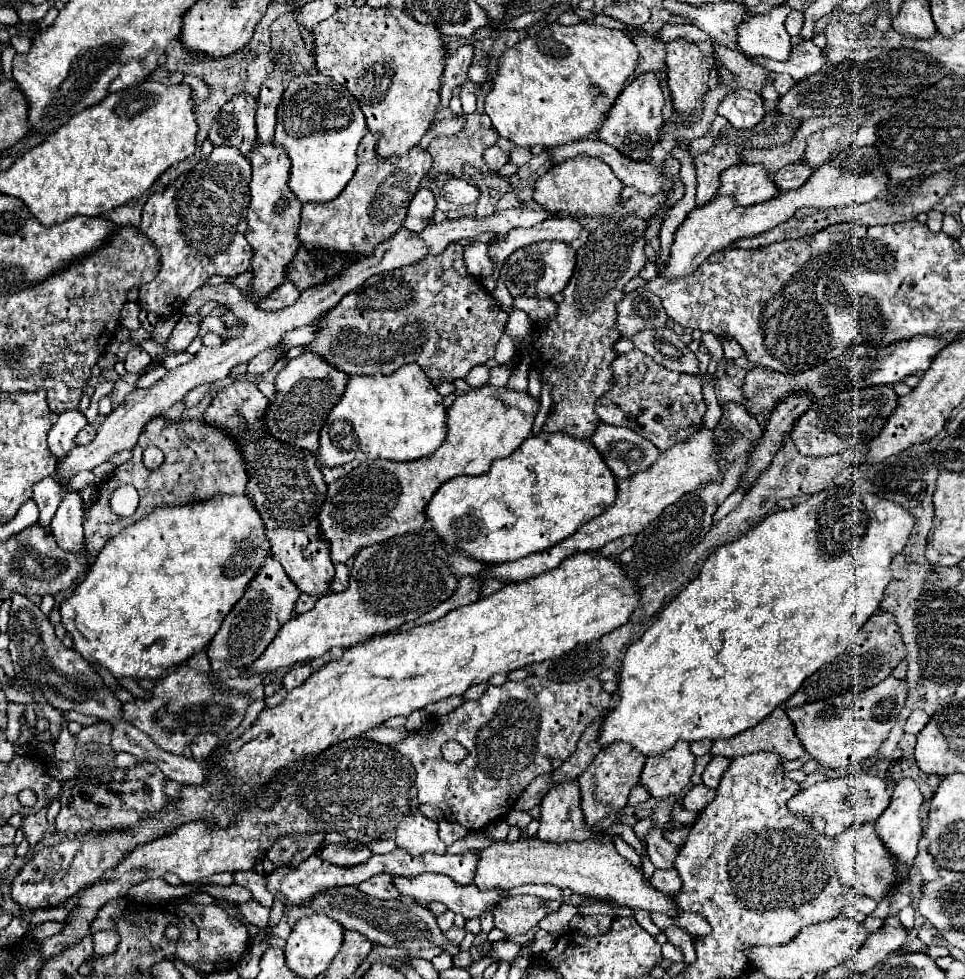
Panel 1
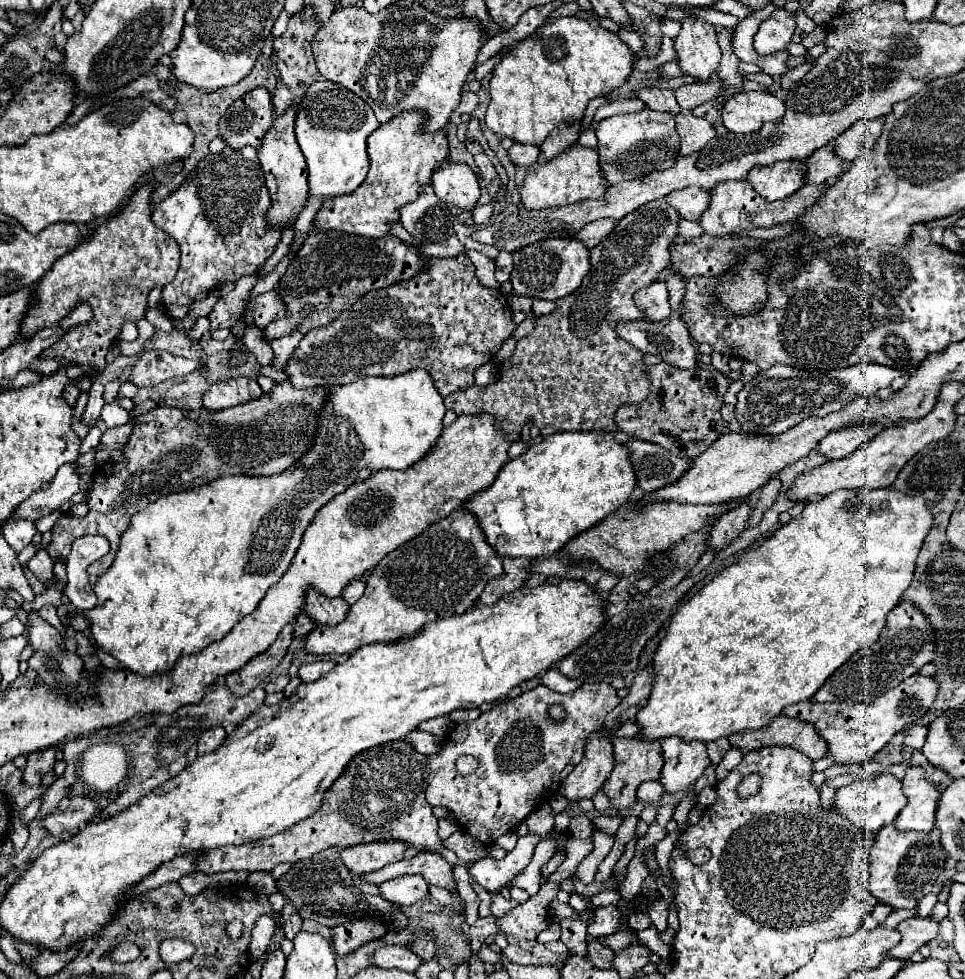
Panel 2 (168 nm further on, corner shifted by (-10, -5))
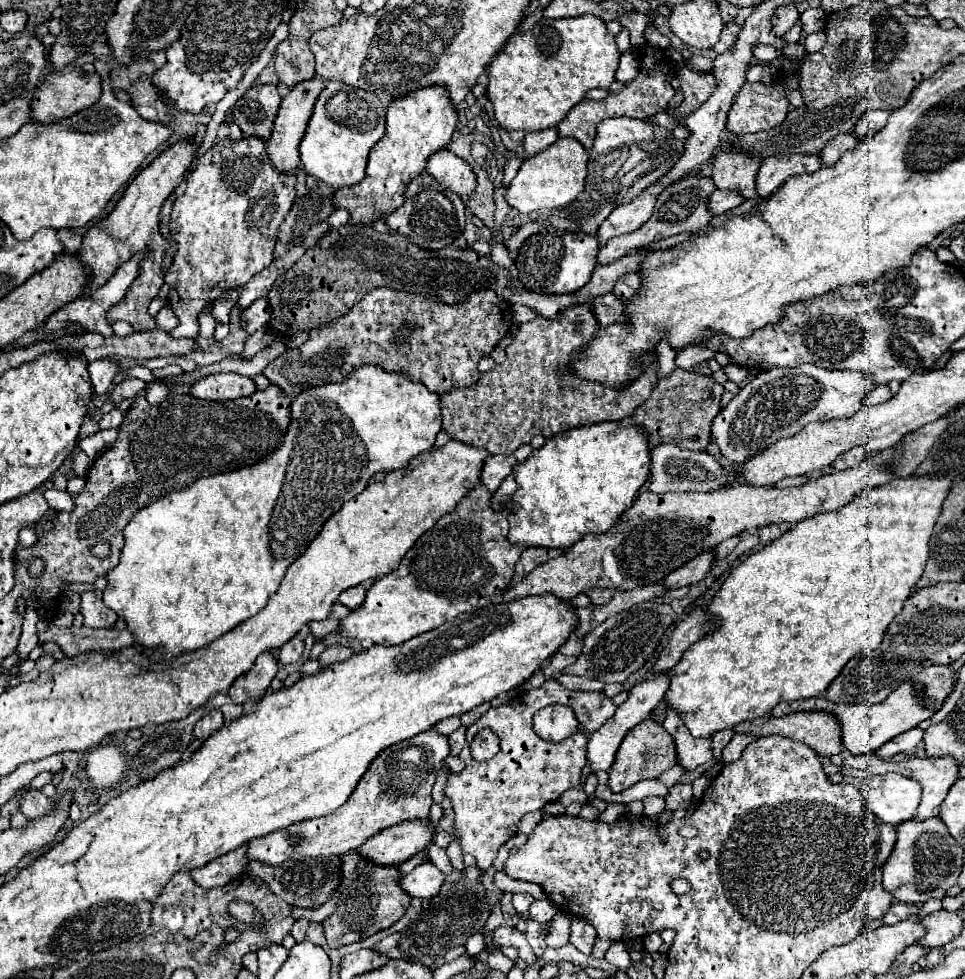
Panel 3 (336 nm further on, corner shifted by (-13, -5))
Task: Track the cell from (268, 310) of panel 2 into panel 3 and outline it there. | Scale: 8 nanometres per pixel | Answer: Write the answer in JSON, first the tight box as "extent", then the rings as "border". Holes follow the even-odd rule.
{"extent":[242,298,270,334],"border":[[[260,298],[254,304],[250,304],[250,308],[246,308],[242,314],[242,328],[248,334],[254,334],[260,328],[268,328],[270,322],[270,306],[268,306],[268,298]]]}

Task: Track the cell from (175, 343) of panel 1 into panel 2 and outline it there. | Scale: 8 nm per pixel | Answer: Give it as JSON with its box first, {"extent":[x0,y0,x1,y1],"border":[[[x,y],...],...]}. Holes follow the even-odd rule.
{"extent":[209,274,257,330],"border":[[[257,274],[243,276],[241,280],[235,282],[235,290],[229,292],[227,296],[223,296],[215,304],[215,308],[213,308],[211,316],[209,316],[211,330],[215,330],[215,328],[231,328],[241,320],[241,312],[245,310],[243,306],[247,306],[249,294],[251,294],[255,282],[257,282]]]}

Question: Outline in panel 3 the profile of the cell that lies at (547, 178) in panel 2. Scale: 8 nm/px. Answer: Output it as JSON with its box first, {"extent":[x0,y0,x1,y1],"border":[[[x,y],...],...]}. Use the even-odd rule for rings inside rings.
{"extent":[506,138,588,214],"border":[[[558,138],[552,146],[548,146],[546,150],[522,162],[518,176],[512,180],[512,184],[506,190],[508,204],[522,214],[530,214],[534,210],[560,208],[570,204],[572,200],[576,200],[580,192],[584,192],[586,162],[588,162],[586,148],[578,140]]]}

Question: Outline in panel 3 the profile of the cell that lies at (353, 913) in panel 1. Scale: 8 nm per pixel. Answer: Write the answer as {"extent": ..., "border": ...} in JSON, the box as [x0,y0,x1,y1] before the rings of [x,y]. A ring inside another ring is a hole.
{"extent":[244,858,342,910],"border":[[[308,858],[304,861],[295,861],[290,866],[266,866],[266,864],[252,864],[248,862],[244,872],[264,880],[270,890],[282,898],[288,904],[294,904],[298,908],[310,908],[316,910],[332,896],[341,883],[342,858]]]}

